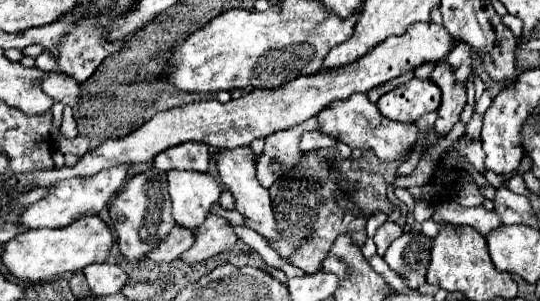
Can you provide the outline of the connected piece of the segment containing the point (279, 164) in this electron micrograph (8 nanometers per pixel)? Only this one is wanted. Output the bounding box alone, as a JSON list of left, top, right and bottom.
[256,117,318,187]

